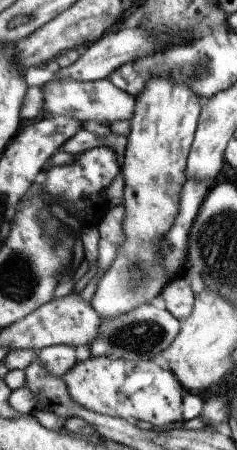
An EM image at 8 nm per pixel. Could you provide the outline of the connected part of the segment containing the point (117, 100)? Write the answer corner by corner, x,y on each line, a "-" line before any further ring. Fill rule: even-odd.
53,77
42,86
44,91
44,112
48,116
69,116
82,121
98,121
99,123
116,123
116,121
131,122
136,111
136,98
122,89
118,89
110,79
92,82
80,82
74,79
58,79

